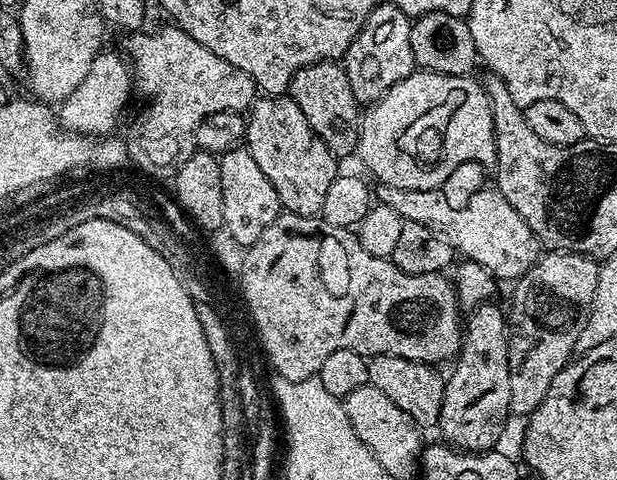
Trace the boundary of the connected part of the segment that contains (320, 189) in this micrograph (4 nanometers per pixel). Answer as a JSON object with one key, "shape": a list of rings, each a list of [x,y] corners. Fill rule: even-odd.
{"shape":[[[259,96],[251,103],[246,115],[247,136],[245,149],[265,172],[269,184],[277,188],[280,207],[286,213],[315,216],[322,211],[329,184],[337,177],[336,155],[309,128],[305,112],[297,108],[290,96]]]}

